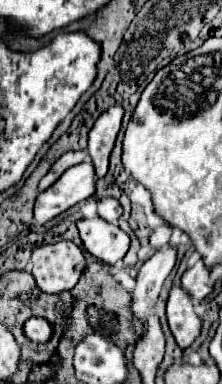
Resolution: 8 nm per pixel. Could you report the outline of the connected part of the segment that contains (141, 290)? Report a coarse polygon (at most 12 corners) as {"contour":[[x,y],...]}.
{"contour":[[171,245],[155,251],[137,273],[131,311],[147,323],[147,313],[173,271]]}

